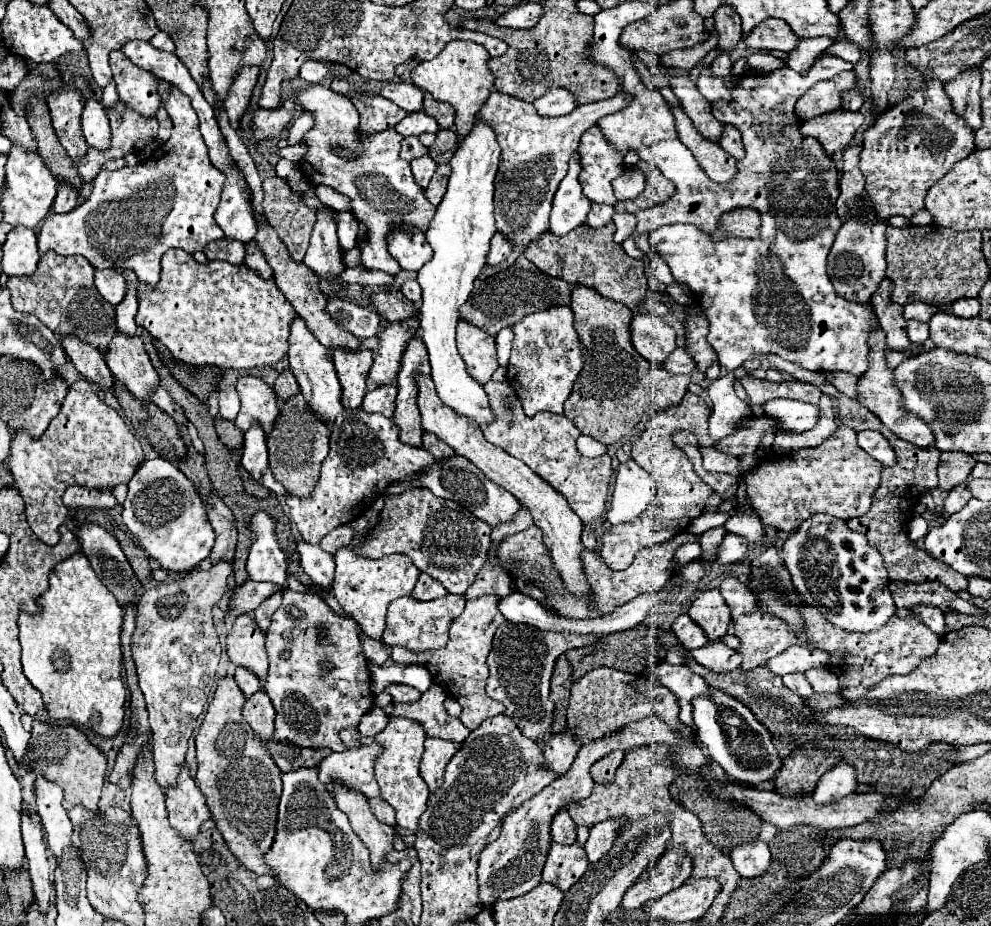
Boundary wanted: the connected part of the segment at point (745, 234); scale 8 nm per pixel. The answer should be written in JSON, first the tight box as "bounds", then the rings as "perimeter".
{"bounds":[711,208,761,240],"perimeter":[[[735,208],[729,210],[721,216],[719,228],[711,234],[715,240],[725,240],[731,236],[741,236],[741,238],[757,238],[759,236],[759,226],[761,226],[761,216],[755,208]]]}

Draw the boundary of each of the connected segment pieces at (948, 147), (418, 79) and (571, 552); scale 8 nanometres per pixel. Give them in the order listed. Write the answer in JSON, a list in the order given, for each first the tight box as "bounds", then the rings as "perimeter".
[{"bounds":[861,76,975,220],"perimeter":[[[931,76],[927,82],[923,82],[921,88],[907,90],[907,96],[899,104],[891,106],[863,134],[861,172],[867,180],[865,190],[871,196],[873,204],[877,206],[879,218],[889,220],[895,214],[911,218],[917,210],[925,208],[923,198],[925,198],[929,186],[933,186],[933,182],[937,182],[937,178],[943,178],[943,174],[947,174],[955,162],[959,162],[961,158],[967,158],[975,150],[973,140],[975,140],[975,132],[969,128],[969,124],[963,118],[959,118],[955,114],[951,98],[947,96],[943,84],[937,78]]]},{"bounds":[411,40,493,138],"perimeter":[[[453,40],[449,42],[433,60],[421,62],[411,72],[411,82],[429,92],[433,98],[441,102],[449,102],[455,108],[455,132],[457,138],[465,138],[471,132],[471,126],[475,124],[475,116],[489,98],[493,90],[493,72],[487,66],[489,54],[487,50],[477,42],[465,42],[465,40]]]},{"bounds":[417,374,587,598],"perimeter":[[[417,374],[417,406],[421,412],[421,426],[425,432],[433,432],[437,438],[441,438],[443,442],[447,442],[457,454],[469,458],[479,470],[483,470],[487,474],[487,478],[491,478],[493,482],[497,482],[499,486],[503,486],[505,490],[513,492],[515,498],[519,498],[519,502],[523,506],[529,508],[535,526],[539,526],[543,530],[543,542],[549,548],[549,554],[557,566],[557,572],[563,574],[565,584],[569,586],[569,590],[573,590],[573,594],[577,594],[579,598],[585,596],[587,590],[587,582],[585,582],[585,572],[581,570],[581,530],[583,530],[583,522],[577,518],[577,514],[569,508],[569,504],[565,502],[565,498],[561,494],[557,494],[543,478],[539,478],[533,470],[529,470],[529,466],[525,466],[521,460],[509,456],[507,452],[503,452],[497,446],[491,446],[483,434],[481,428],[475,426],[469,418],[457,414],[455,410],[451,410],[449,406],[445,406],[433,386],[431,376],[425,374]]]}]

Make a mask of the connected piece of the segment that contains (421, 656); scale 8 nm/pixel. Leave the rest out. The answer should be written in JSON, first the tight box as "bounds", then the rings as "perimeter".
{"bounds":[391,596,507,730],"perimeter":[[[479,596],[479,598],[467,600],[463,614],[451,622],[449,640],[447,640],[445,648],[425,650],[425,652],[411,652],[405,646],[391,648],[393,662],[397,662],[397,664],[421,664],[431,672],[433,682],[439,684],[447,692],[447,696],[455,698],[463,706],[461,722],[469,730],[475,730],[483,720],[505,712],[505,706],[501,702],[495,702],[493,698],[489,698],[485,692],[485,680],[489,674],[485,660],[491,652],[493,634],[501,622],[507,622],[503,618],[503,614],[497,610],[497,598],[499,596]]]}

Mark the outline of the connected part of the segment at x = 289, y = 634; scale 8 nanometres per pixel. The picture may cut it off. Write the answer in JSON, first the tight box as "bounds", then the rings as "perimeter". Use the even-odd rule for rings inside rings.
{"bounds":[263,590,375,752],"perimeter":[[[283,590],[283,602],[271,616],[271,626],[267,630],[267,654],[269,654],[269,674],[263,690],[271,698],[277,718],[275,718],[275,740],[289,740],[305,748],[329,748],[333,752],[345,752],[345,744],[339,738],[339,730],[355,728],[361,716],[373,706],[375,694],[369,688],[367,660],[359,650],[359,626],[353,618],[335,616],[323,598],[317,594],[299,594],[293,590]],[[319,626],[327,628],[327,636],[319,636]],[[319,662],[333,662],[333,670],[323,670]]]}

